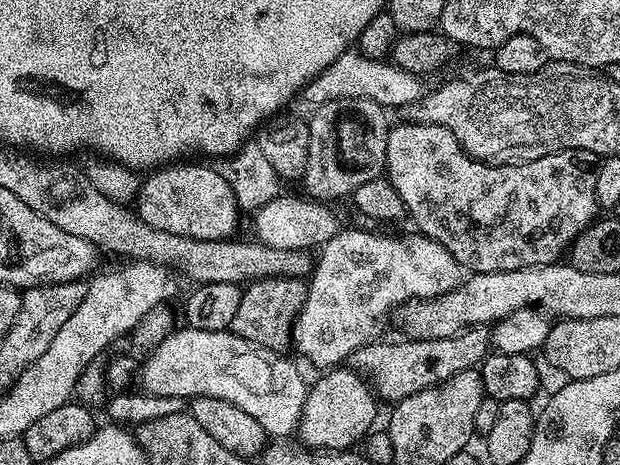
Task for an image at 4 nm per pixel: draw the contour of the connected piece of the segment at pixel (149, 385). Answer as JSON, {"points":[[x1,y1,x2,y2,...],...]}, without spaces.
{"points":[[183,326,183,329,172,330,167,337,160,344,150,349,146,353,147,361,142,361,141,371,138,373,137,380,141,385,143,383,142,391,148,397,155,398,154,396,187,396,186,398,194,398,196,396,212,396,213,398,221,398,225,402,233,402,233,406,237,406,241,410,245,410,245,414,250,414,253,418,257,418,257,422,261,422,261,426,267,432,268,437,271,438,287,438,287,435,294,433,299,426,299,419,303,413,305,406,305,398,307,397,307,390,309,387,308,381,303,381,299,377,299,372,295,369,295,364,291,360,286,360,286,355,270,351,266,348,260,348,251,344,245,338,241,338,235,332,230,330,225,332,206,332,205,330,197,330,190,326]]}

